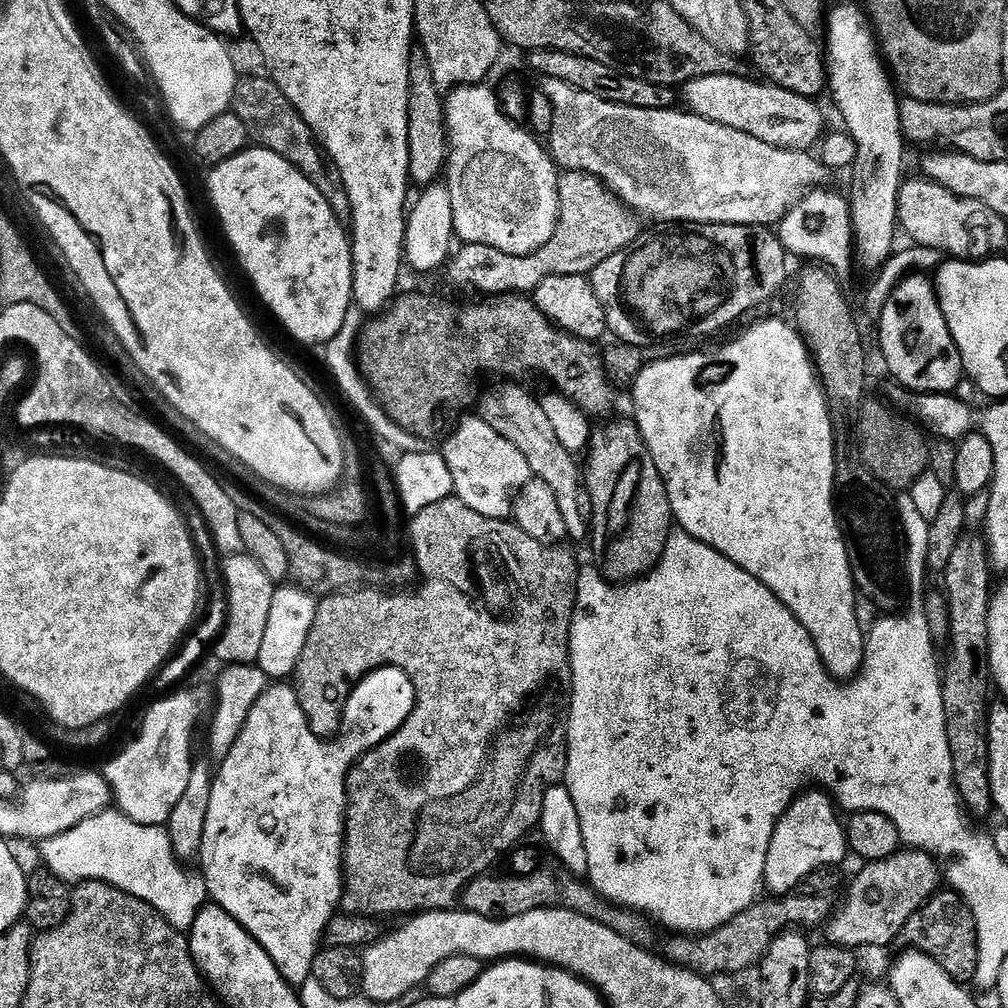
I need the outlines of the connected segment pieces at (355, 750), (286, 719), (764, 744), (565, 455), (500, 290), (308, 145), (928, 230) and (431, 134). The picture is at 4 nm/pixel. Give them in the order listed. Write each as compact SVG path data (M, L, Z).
M384 664L377 665L370 674L354 684L349 693L344 693L344 702L348 702L348 714L346 714L346 735L342 737L347 751L353 757L360 757L360 750L382 742L382 738L390 739L390 730L398 730L400 722L414 710L412 704L412 680L406 676L406 672L398 668L386 670Z
M276 682L269 686L258 698L254 710L250 710L250 718L246 718L246 726L236 739L236 744L224 760L219 761L212 777L212 793L210 794L210 810L206 814L206 830L202 840L202 850L198 864L204 867L202 879L208 888L208 895L215 903L224 908L234 919L250 933L252 937L270 954L270 958L278 966L278 970L293 986L303 986L310 979L312 964L322 949L324 934L341 907L346 877L344 875L344 839L346 837L346 813L348 811L348 773L352 771L353 757L339 743L329 742L317 733L308 729L310 717L304 713L300 705L300 693L291 683Z
M683 530L669 535L664 542L664 552L660 562L646 576L641 576L635 582L615 585L611 580L605 580L595 567L581 567L580 577L576 583L576 605L572 611L572 629L568 639L570 662L572 663L572 700L568 711L568 771L566 785L573 796L580 819L580 830L585 846L583 855L588 855L588 876L591 887L595 888L606 900L619 904L621 908L631 908L633 912L644 913L647 908L736 908L740 912L751 904L757 903L756 891L764 884L764 867L766 854L770 850L772 836L776 833L776 824L791 808L796 797L801 795L809 786L819 786L824 781L824 768L832 772L832 764L824 760L824 704L828 704L828 696L836 696L836 688L832 688L832 676L824 668L822 658L815 648L811 636L804 636L807 630L800 632L802 626L798 618L785 606L771 590L758 578L754 578L746 570L742 570L734 562L730 562L718 550L706 546L701 540L695 540L691 534Z
M496 384L493 388L486 388L483 389L482 395L478 400L478 415L480 419L485 420L494 430L498 430L498 434L502 434L502 438L514 442L514 446L518 446L518 450L522 450L526 462L530 462L530 470L533 477L546 482L546 486L550 486L550 490L554 490L554 498L558 498L558 510L562 510L562 518L566 522L568 536L576 540L586 539L588 536L589 517L584 513L580 505L582 472L581 469L580 472L576 469L577 457L569 453L565 446L562 446L562 443L559 442L558 436L551 426L550 419L540 405L539 399L536 396L532 397L526 389L518 384Z
M567 170L561 171L556 181L560 217L550 242L528 256L506 254L502 250L494 250L494 246L464 244L461 252L451 257L446 268L454 287L473 288L476 292L485 292L488 298L505 294L532 294L538 286L542 286L542 282L546 282L546 278L587 277L602 262L606 262L606 258L618 254L618 250L629 248L638 239L629 209L610 191L605 181L585 172Z
M271 79L248 80L239 85L235 92L234 111L242 122L246 122L248 135L261 148L269 148L274 154L286 158L306 179L318 186L326 202L334 210L334 214L341 222L352 219L352 207L344 184L339 180L330 167L325 153L322 151L312 127L304 121L302 114L284 96L281 90Z
M927 178L920 180L905 179L900 187L898 224L902 232L909 236L913 245L934 247L943 254L956 254L960 248L960 239L964 236L964 220L972 224L977 220L984 224L990 217L989 209L976 207L971 200L954 195L940 184Z
M413 47L410 58L410 82L408 83L408 145L410 146L410 176L416 185L426 188L434 184L445 171L450 142L447 138L446 106L441 90L437 88L432 74L429 51Z

